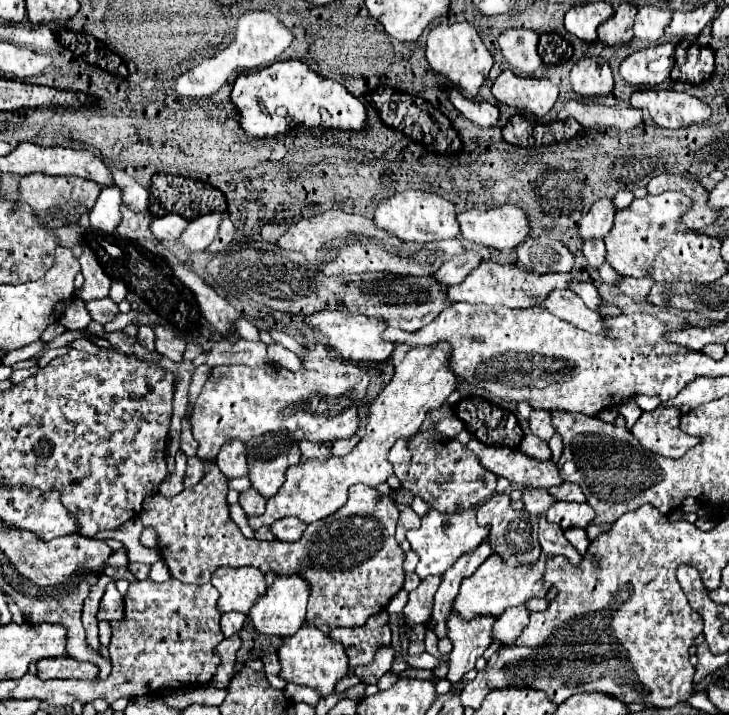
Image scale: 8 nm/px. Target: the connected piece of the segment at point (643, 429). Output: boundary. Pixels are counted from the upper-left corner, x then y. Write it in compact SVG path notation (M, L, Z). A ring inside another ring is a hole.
M660 404L652 412L642 412L632 426L632 434L650 452L666 458L680 458L700 442L698 436L680 430L680 416L680 410Z

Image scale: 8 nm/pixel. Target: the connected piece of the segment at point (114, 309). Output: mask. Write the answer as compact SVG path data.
M110 298L86 302L86 310L90 312L92 320L96 320L96 322L100 322L100 324L110 322L110 320L118 314L118 306L116 306L114 302L110 302Z

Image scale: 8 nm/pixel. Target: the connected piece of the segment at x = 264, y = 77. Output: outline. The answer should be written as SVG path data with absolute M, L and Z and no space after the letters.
M280 60L258 72L240 74L232 88L232 104L240 112L240 126L254 138L276 136L290 130L294 124L310 128L364 130L364 104L352 96L340 82L316 74L300 60Z

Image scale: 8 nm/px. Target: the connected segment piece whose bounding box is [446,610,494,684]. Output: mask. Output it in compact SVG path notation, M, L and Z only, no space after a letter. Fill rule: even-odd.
M450 610L446 618L446 628L454 650L449 654L447 678L452 684L474 669L474 662L492 644L492 624L494 618L474 618L474 622L462 622L462 618L458 618L458 614Z

